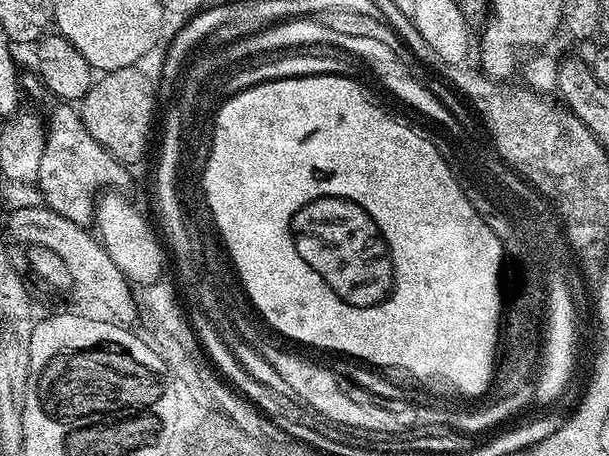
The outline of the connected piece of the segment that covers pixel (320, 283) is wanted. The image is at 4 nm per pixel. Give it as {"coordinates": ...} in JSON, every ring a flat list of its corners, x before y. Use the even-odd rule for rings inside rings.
{"coordinates":[[347,75,298,76,254,84,244,91,229,94,215,114,212,167,208,167,208,181,203,185,212,219,222,228,223,235,228,235,228,243,232,251,236,251,238,270,244,271,246,286,252,291,252,301,260,303,260,311,272,319,272,329,277,336,285,335,296,343,321,347,324,351,341,351,373,363,376,369,397,367,427,381,445,375,452,378,453,392,479,396,478,385,486,381,486,368,494,367,492,344,500,341,497,318,502,310,500,266,506,262,504,247,464,196,446,161,437,157,431,138,391,119,378,104,364,96,363,89,355,82,355,78]]}

